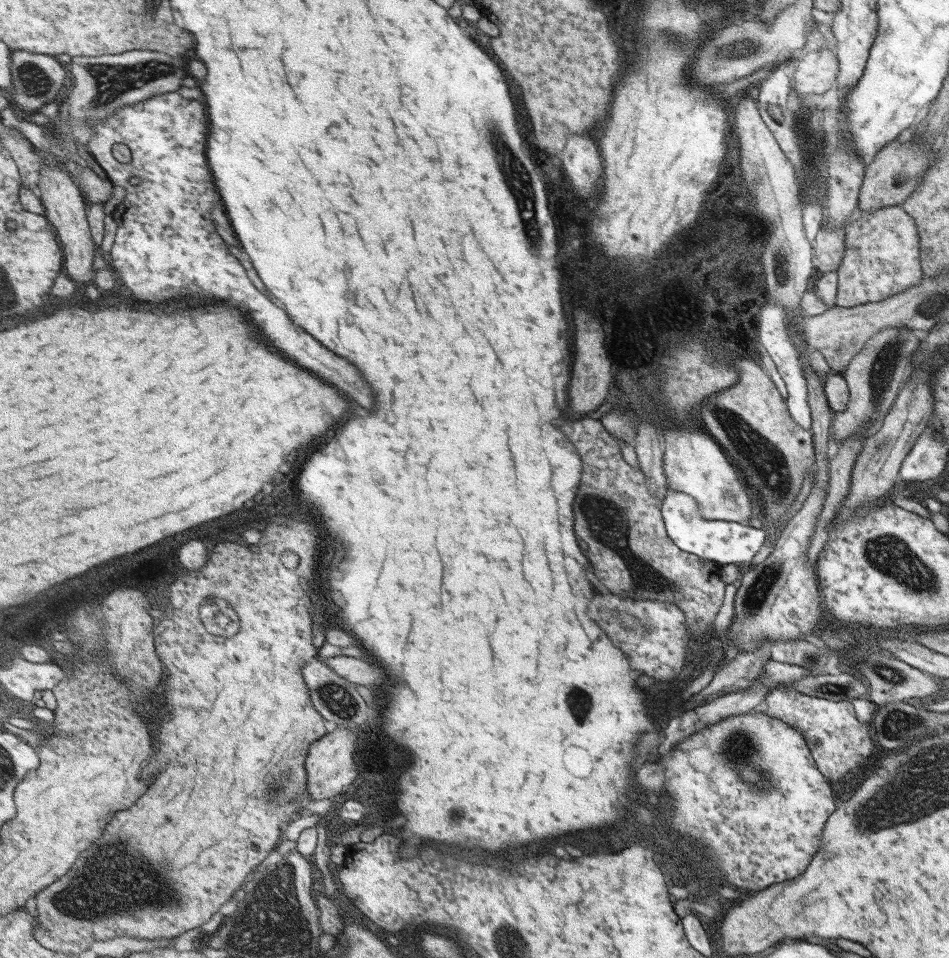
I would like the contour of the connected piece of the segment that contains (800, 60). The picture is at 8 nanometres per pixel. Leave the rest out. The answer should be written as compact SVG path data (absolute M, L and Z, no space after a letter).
M826 48L804 53L802 57L788 57L793 64L791 78L792 92L805 92L809 95L824 95L834 88L838 73L834 50Z

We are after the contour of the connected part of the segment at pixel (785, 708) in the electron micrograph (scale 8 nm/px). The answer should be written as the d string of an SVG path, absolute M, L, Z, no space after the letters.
M789 686L773 688L764 696L763 712L765 715L777 717L801 734L817 770L823 776L829 776L829 780L839 780L845 772L857 768L873 754L875 740L871 736L873 732L869 728L869 723L857 720L857 714L853 712L853 706L849 701L824 700L820 697L806 696L792 689Z

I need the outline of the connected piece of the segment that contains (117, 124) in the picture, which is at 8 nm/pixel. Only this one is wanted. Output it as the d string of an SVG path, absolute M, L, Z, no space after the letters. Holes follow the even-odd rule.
M175 92L157 94L144 102L118 109L115 115L93 122L93 127L97 134L93 136L88 151L103 168L108 179L126 191L124 200L111 214L118 222L119 230L109 259L117 274L121 274L125 284L133 290L133 294L149 302L173 302L173 300L185 300L185 298L227 300L233 306L241 308L241 312L249 314L257 322L257 326L263 328L263 334L269 338L269 342L273 342L273 346L277 346L281 352L295 358L295 362L299 362L301 366L315 370L317 374L321 374L323 378L339 386L341 390L351 392L353 400L365 410L373 408L373 392L367 386L367 382L361 378L359 370L347 358L341 358L333 350L325 348L319 340L315 340L309 332L295 326L285 310L281 310L277 304L273 304L265 296L265 293L257 290L257 286L249 280L241 262L229 252L227 244L217 234L209 208L221 206L221 196L217 192L217 186L203 186L207 182L213 182L213 176L205 158L205 150L207 150L205 142L207 142L207 132L209 132L205 104L184 98ZM119 143L129 148L133 154L133 162L123 164L115 160L111 150L113 150L113 144Z

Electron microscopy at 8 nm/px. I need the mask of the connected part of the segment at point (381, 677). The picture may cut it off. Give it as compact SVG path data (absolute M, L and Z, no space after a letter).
M336 656L325 658L325 663L329 665L339 675L344 676L353 684L369 687L373 684L385 684L387 676L379 666L363 662L363 658L351 656Z

